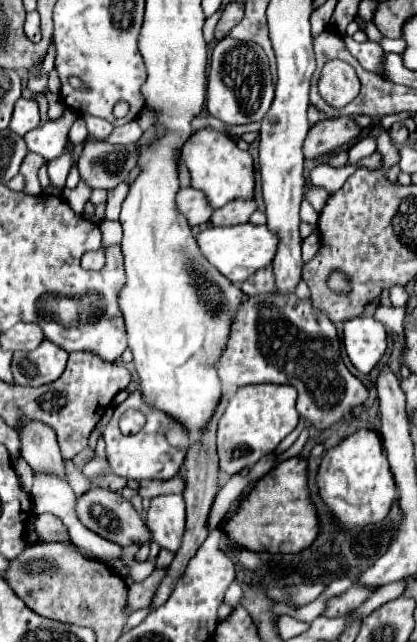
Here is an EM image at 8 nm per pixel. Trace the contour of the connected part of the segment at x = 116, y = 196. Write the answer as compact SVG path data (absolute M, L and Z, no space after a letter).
M126 184L126 190L122 190L122 188L110 190L110 220L118 220L120 204L126 198L126 192L128 192L128 184Z

